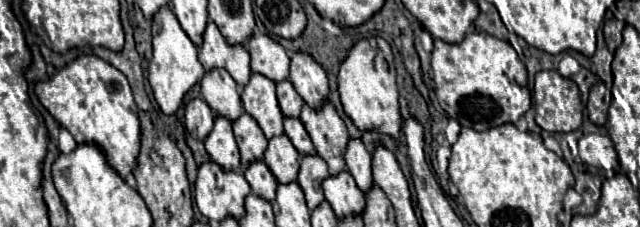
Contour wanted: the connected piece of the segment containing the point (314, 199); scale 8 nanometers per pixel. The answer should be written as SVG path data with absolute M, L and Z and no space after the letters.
M306 154L300 158L298 184L304 190L310 210L314 210L314 206L318 206L318 202L324 200L322 178L326 178L326 176L328 176L328 168L326 168L326 162L322 162L322 156Z

